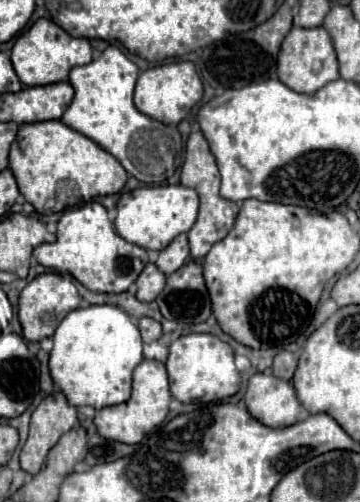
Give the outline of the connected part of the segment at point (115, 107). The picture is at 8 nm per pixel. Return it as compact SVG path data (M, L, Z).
M109 46L99 58L95 58L93 62L85 64L85 66L75 66L69 72L69 84L75 90L73 102L69 104L69 108L65 110L65 114L61 116L61 122L67 124L69 128L77 130L79 134L87 136L89 140L93 140L97 146L101 146L105 152L113 154L121 166L133 174L137 180L145 182L145 184L157 184L163 182L167 176L147 176L143 172L139 172L131 160L127 158L127 144L133 136L133 132L143 130L143 128L169 128L163 126L151 118L147 118L145 114L139 114L133 106L133 88L139 76L139 68L117 48L117 46Z

